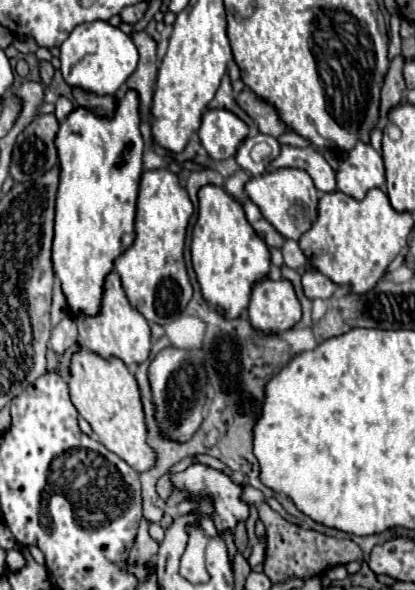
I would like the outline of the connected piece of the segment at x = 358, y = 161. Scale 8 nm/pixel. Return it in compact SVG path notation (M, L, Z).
M358 142L352 150L340 154L340 164L334 176L336 186L358 200L364 198L370 188L382 188L386 182L380 152L364 142Z

